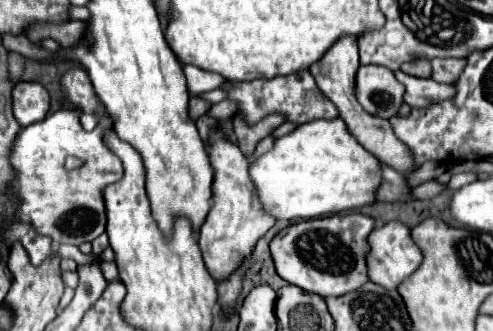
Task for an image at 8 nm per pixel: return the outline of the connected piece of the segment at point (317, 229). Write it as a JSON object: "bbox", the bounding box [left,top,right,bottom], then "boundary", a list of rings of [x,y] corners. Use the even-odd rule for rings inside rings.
{"bbox":[270,213,374,297],"boundary":[[[362,213],[332,215],[320,219],[308,219],[282,229],[272,241],[270,251],[276,265],[276,273],[304,291],[320,297],[338,297],[348,291],[356,291],[368,281],[366,273],[366,237],[374,229],[374,219]]]}

